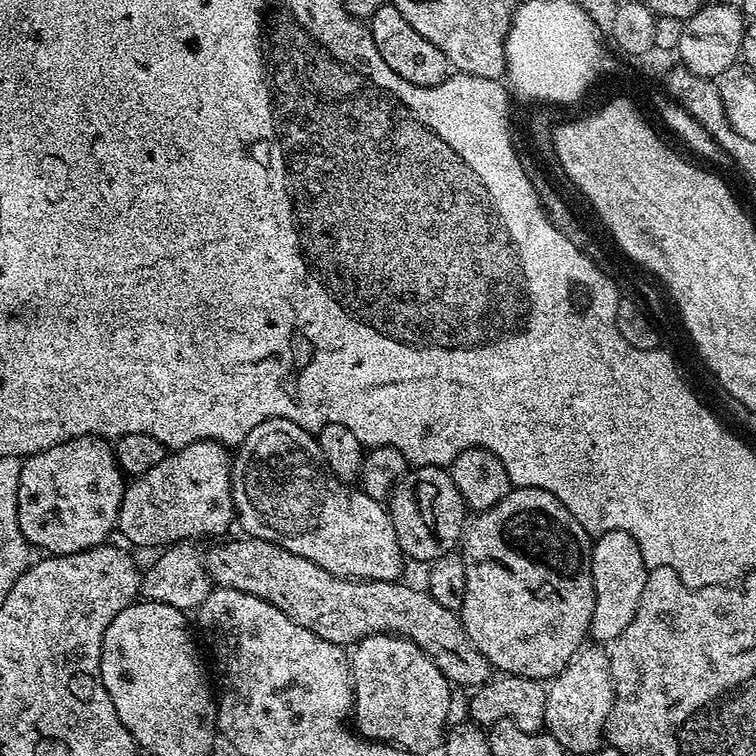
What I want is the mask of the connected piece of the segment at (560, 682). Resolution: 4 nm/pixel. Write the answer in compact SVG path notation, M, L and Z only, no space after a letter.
M592 646L588 660L573 662L555 677L546 692L544 722L547 731L564 747L565 753L591 754L601 747L615 692L612 684L611 655L603 647Z

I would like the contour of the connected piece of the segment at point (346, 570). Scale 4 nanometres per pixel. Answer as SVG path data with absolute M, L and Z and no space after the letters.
M274 418L254 426L234 452L232 502L238 524L240 520L249 537L274 542L290 550L290 554L298 554L335 576L354 580L399 581L406 557L399 548L387 507L362 490L355 490L348 496L348 488L345 481L330 478L319 439L286 418Z

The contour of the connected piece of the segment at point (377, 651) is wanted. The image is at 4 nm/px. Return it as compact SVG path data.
M387 634L361 640L351 649L350 671L354 681L354 728L363 739L394 744L408 754L441 747L449 723L450 685L417 644Z

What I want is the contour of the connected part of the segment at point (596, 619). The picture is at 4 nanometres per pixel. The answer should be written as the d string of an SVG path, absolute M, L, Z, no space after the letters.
M601 532L592 544L592 581L596 591L594 614L590 636L593 641L615 642L630 626L638 610L638 598L642 598L642 586L646 586L650 568L645 564L638 544L625 532Z

